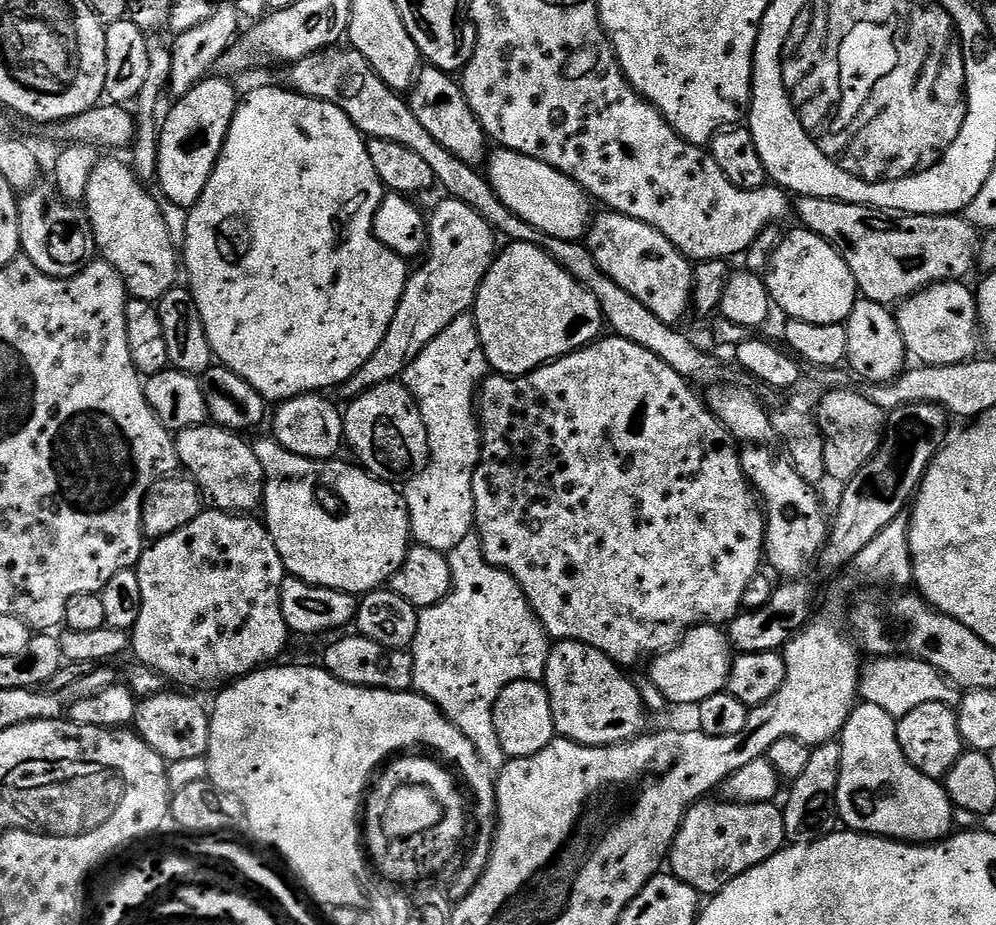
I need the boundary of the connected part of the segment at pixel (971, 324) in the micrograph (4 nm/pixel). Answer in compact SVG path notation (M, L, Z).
M944 280L941 284L932 284L921 288L912 296L901 300L894 315L898 322L898 330L902 334L905 353L912 356L913 361L926 364L961 364L964 360L973 359L977 355L979 320L976 317L976 297L973 289L967 288L967 283L958 280Z

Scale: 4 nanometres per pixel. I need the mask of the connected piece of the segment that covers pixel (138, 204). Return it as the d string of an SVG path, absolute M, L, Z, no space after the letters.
M97 159L94 174L90 174L90 186L86 186L83 203L86 205L88 221L94 230L96 250L99 259L105 260L123 278L128 287L129 297L138 300L158 302L164 295L177 287L178 248L170 242L170 233L166 230L166 221L162 218L160 200L147 192L145 181L136 175L127 163L120 160Z

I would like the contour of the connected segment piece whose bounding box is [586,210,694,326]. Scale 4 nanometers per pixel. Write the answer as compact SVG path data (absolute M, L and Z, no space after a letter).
M611 210L602 212L593 219L586 237L588 253L600 267L600 273L622 286L626 294L642 302L664 324L679 325L692 304L693 261L683 256L654 226Z

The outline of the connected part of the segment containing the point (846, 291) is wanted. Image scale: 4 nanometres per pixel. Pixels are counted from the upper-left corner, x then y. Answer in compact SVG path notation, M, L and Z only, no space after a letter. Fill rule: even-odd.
M796 226L792 233L781 239L780 245L774 250L772 261L766 273L768 295L777 309L785 312L785 317L801 320L802 322L814 322L815 324L844 324L849 314L854 310L858 299L856 279L846 266L840 251L830 242L826 242L818 234L814 234L803 226Z

